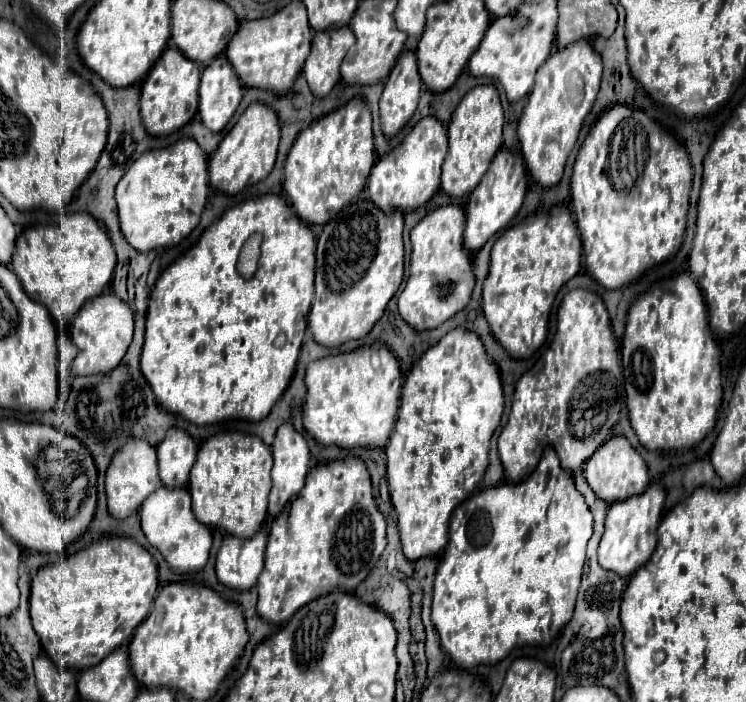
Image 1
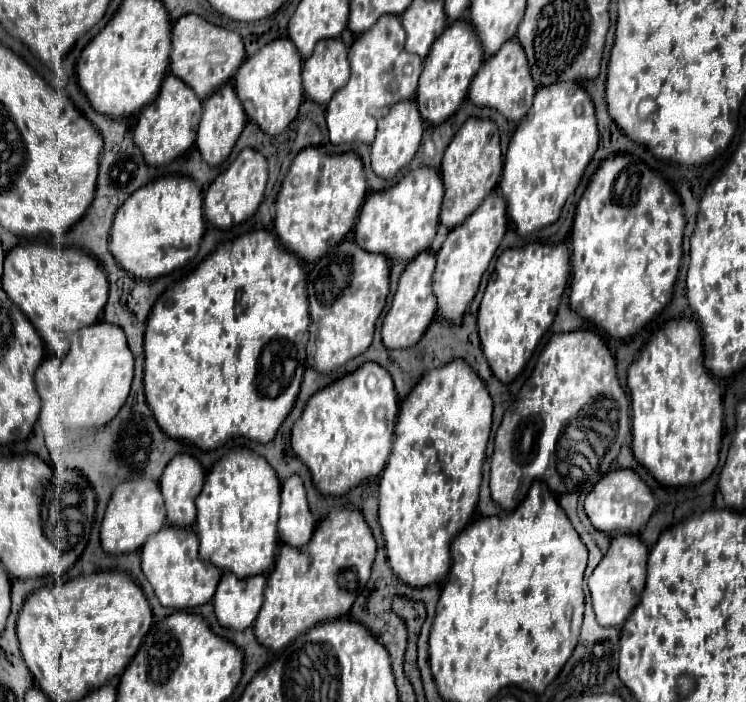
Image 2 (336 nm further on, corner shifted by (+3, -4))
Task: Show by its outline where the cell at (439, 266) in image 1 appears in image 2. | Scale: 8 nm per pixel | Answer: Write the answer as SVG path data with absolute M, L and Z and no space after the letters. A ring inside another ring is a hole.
M430 250L420 252L412 262L406 264L406 268L400 276L392 306L384 318L384 324L382 324L382 342L386 348L410 348L410 346L414 346L422 338L426 328L430 326L432 318L436 318L438 300L432 292L434 268L436 268L436 254Z

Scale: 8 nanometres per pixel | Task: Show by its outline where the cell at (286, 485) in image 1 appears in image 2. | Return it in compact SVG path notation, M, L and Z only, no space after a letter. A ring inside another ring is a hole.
M292 474L282 482L280 500L282 500L278 522L280 540L290 546L304 546L310 540L310 534L314 532L316 520L308 508L306 490L298 474Z

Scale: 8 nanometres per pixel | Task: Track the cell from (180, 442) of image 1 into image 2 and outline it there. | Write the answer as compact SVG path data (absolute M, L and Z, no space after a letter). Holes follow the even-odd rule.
M176 454L160 478L164 494L166 518L170 524L190 528L196 520L196 496L202 490L206 472L202 464L190 454Z

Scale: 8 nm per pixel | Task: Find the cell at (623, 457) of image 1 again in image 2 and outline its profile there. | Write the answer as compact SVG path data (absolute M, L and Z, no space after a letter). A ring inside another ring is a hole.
M618 468L600 478L600 482L586 496L584 508L596 530L602 530L610 536L620 532L638 534L654 510L654 496L646 482L632 468Z

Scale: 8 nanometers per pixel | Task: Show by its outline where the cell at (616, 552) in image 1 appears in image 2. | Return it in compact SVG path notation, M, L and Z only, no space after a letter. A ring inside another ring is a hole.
M618 534L616 538L612 538L608 552L588 580L594 612L602 626L622 626L638 604L638 598L646 584L648 552L650 548L642 546L642 540L634 534Z

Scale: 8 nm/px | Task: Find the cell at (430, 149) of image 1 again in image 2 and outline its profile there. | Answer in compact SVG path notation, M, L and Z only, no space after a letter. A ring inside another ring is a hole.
M428 166L406 172L400 182L386 190L372 192L362 206L354 228L358 246L362 246L366 252L384 254L390 260L410 262L416 254L428 250L434 240L442 196L444 182L440 174Z

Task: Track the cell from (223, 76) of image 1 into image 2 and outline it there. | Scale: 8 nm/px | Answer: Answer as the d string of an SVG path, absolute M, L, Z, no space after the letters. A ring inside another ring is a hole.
M224 84L220 86L214 94L210 94L204 102L202 102L202 120L198 126L198 138L196 138L196 146L202 154L202 158L210 164L210 166L218 166L220 162L224 162L228 158L228 154L232 152L244 124L246 124L246 112L242 108L242 102L236 96L236 90L232 88L232 84Z

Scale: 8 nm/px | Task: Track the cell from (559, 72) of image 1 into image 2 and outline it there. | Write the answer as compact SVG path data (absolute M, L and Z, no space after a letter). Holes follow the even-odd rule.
M576 84L540 86L530 112L508 144L504 174L498 184L508 202L508 216L520 236L558 220L564 202L576 190L596 148L598 128L588 92Z

